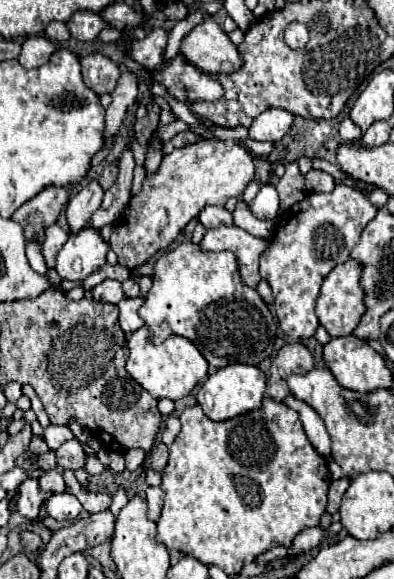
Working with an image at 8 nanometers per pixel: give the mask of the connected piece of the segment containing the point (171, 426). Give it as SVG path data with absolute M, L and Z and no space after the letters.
M170 414L170 416L166 418L166 422L164 422L164 432L162 432L162 442L164 442L164 444L172 444L178 432L180 432L180 420L178 420L178 418L174 416L174 414Z

